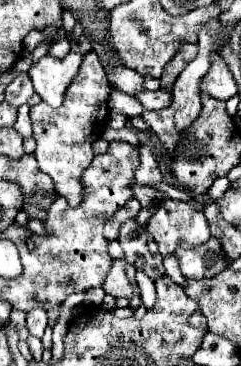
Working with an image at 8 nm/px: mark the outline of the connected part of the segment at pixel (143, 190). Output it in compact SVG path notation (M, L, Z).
M135 183L135 185L131 185L131 191L133 191L133 195L139 199L139 203L141 203L145 209L151 207L155 201L161 201L161 193L155 191L153 187L145 187L145 185Z

